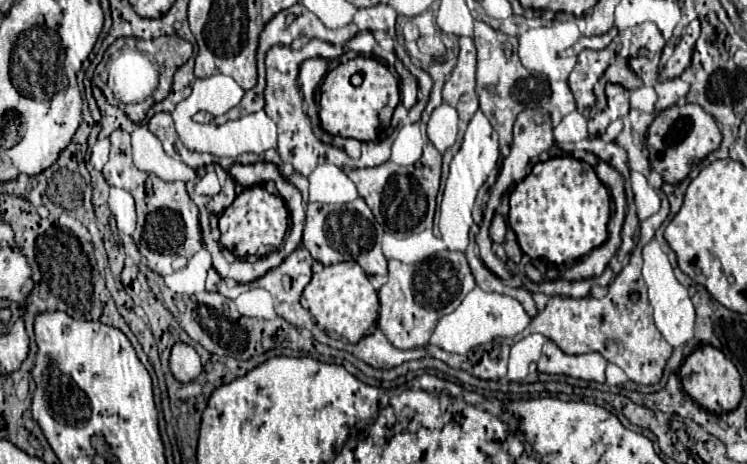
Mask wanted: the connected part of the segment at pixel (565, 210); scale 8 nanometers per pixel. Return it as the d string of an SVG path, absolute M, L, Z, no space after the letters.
M570 155L566 157L552 157L548 161L536 163L530 171L530 175L520 181L512 195L510 195L510 213L508 213L508 225L514 229L520 249L530 259L548 259L552 265L564 265L574 263L580 257L588 255L588 251L600 247L608 239L608 219L610 219L610 195L604 183L596 177L594 169L578 161Z

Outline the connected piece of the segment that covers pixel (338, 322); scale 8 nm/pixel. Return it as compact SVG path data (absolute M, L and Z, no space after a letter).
M356 261L336 263L324 267L324 271L316 273L308 287L302 293L302 307L308 309L316 321L316 325L328 333L336 333L348 343L358 343L370 325L378 319L378 295L368 281L366 273Z

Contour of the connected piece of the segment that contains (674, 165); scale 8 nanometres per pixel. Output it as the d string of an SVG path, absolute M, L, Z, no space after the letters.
M674 105L656 115L648 129L648 147L650 147L650 165L656 173L662 175L666 183L680 183L688 173L712 151L720 147L722 135L716 125L716 119L708 115L700 105Z

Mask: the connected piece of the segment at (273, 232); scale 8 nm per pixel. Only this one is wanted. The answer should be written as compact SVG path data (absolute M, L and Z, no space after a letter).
M262 185L244 189L234 203L220 215L218 219L220 227L220 243L232 251L236 257L266 257L272 251L278 249L278 245L284 241L286 231L288 231L288 209L284 201L278 195L268 193Z

